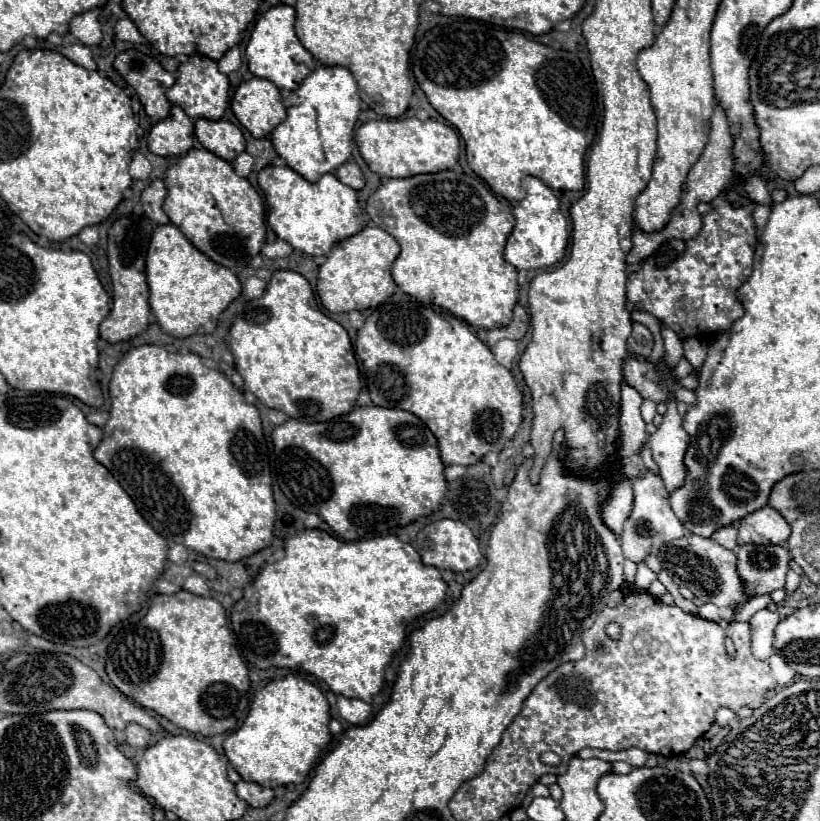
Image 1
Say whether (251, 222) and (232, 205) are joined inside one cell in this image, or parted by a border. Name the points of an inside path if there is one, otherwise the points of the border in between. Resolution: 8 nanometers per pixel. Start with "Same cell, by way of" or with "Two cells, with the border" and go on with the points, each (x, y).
Same cell, by way of (231, 221)

